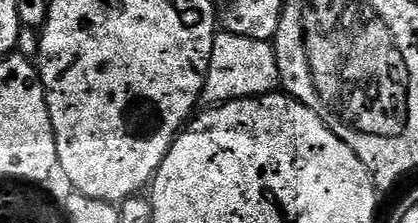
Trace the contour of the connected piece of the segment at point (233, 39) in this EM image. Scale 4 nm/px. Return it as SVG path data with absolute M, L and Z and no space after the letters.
M225 30L215 35L204 93L211 105L227 104L229 100L249 100L251 96L269 96L279 84L278 63L271 41L244 38Z

